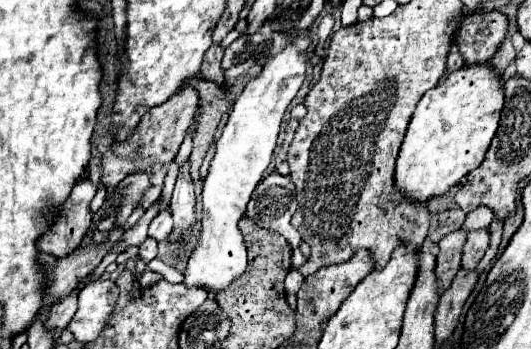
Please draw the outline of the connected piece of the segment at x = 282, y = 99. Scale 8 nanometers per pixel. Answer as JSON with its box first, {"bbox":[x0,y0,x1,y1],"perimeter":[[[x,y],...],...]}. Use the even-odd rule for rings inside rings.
{"bbox":[185,29,311,295],"perimeter":[[[307,29],[301,31],[281,53],[267,59],[263,71],[249,79],[243,93],[237,97],[225,131],[217,141],[217,153],[211,161],[209,175],[203,181],[201,235],[187,261],[185,285],[203,285],[211,295],[215,295],[227,289],[229,283],[247,269],[247,251],[237,223],[245,213],[253,189],[259,185],[265,169],[269,167],[283,113],[305,81],[309,45],[311,35]]]}

